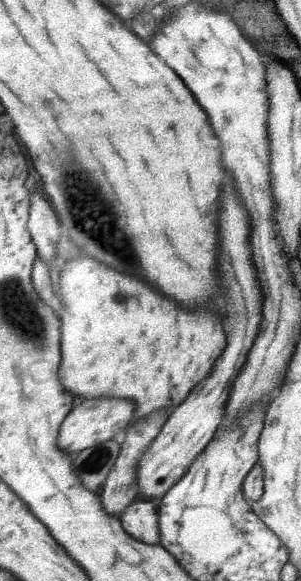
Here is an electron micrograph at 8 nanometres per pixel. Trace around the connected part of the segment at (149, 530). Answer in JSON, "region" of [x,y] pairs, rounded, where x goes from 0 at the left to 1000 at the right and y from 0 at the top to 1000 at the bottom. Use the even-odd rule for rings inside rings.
{"region":[[[458,857],[425,869],[395,890],[419,917],[488,936],[525,936],[532,914],[522,893],[522,862]]]}

